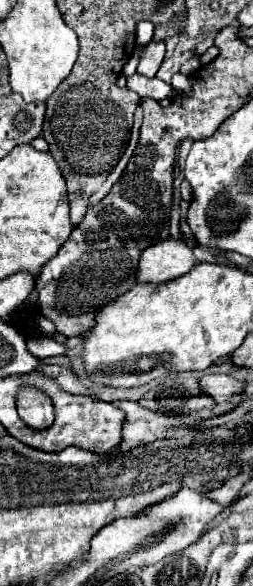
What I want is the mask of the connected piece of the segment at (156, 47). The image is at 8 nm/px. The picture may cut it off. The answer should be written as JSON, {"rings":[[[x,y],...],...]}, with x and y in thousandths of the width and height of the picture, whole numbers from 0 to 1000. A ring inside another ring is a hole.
{"rings":[[[601,70],[601,73],[585,73],[569,80],[569,87],[561,87],[561,101],[553,101],[553,111],[545,111],[545,125],[609,131],[617,121],[632,118],[632,111],[640,111],[648,90],[656,90],[648,70]]]}

